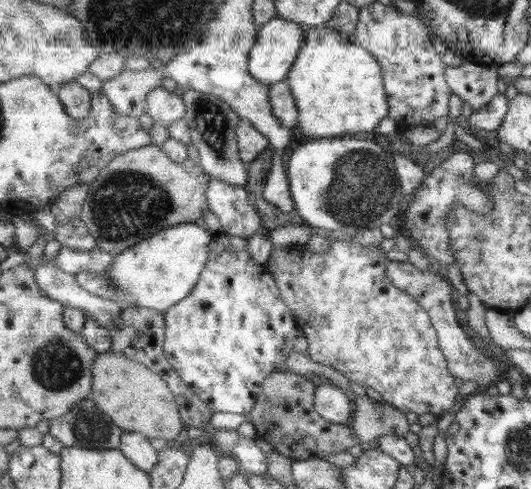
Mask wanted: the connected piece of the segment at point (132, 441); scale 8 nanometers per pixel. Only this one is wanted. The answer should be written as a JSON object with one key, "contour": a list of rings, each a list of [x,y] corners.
{"contour":[[[125,431],[119,449],[144,472],[149,473],[159,463],[159,451],[154,449],[142,433]]]}

